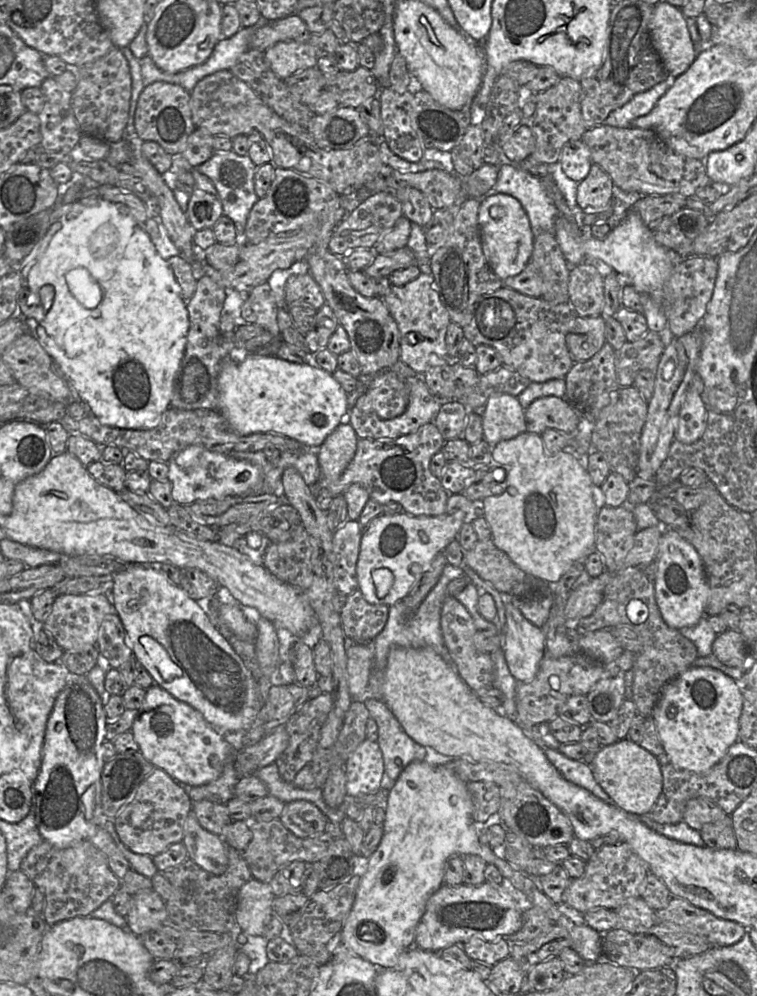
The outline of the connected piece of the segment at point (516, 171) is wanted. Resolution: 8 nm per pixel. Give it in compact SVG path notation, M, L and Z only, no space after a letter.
M503 160L498 166L493 192L511 195L521 203L534 237L542 232L554 233L559 211L548 191L546 179L532 176L519 165Z

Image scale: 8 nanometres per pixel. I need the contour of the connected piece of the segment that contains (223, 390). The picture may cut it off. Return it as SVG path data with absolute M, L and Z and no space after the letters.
M248 353L243 361L227 357L218 377L217 411L239 435L272 433L283 435L306 446L319 447L327 436L348 417L348 394L332 374L318 366L289 362L277 356Z

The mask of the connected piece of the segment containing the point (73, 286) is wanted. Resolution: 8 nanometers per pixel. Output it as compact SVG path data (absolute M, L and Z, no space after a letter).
M78 267L70 270L66 281L72 295L85 308L94 309L101 302L101 288L87 269Z

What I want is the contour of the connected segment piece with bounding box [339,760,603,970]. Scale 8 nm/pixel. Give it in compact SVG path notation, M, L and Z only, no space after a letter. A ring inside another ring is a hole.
M426 760L410 762L400 773L385 801L385 818L383 836L376 850L367 859L355 901L347 915L340 933L340 942L357 956L379 968L392 967L400 955L415 946L415 931L428 899L444 883L444 867L447 859L453 855L480 856L487 864L494 864L499 868L509 886L520 890L526 895L530 904L541 908L545 914L564 927L572 939L572 948L586 961L587 964L603 959L603 934L587 924L576 924L571 918L563 914L557 904L553 903L540 889L538 879L520 871L503 858L499 851L494 851L487 844L481 844L479 839L479 825L473 819L474 805L465 783L444 765L432 765ZM366 922L375 923L381 930L381 938L370 942L361 938L359 928Z

